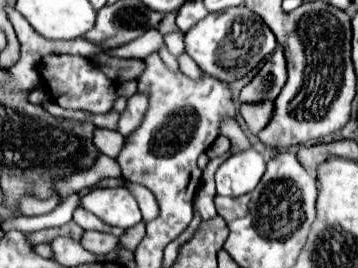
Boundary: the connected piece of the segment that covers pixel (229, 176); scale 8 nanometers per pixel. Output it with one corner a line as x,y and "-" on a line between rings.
245,150
229,156
215,172
219,196
243,196
251,192
265,172
265,160
257,150

